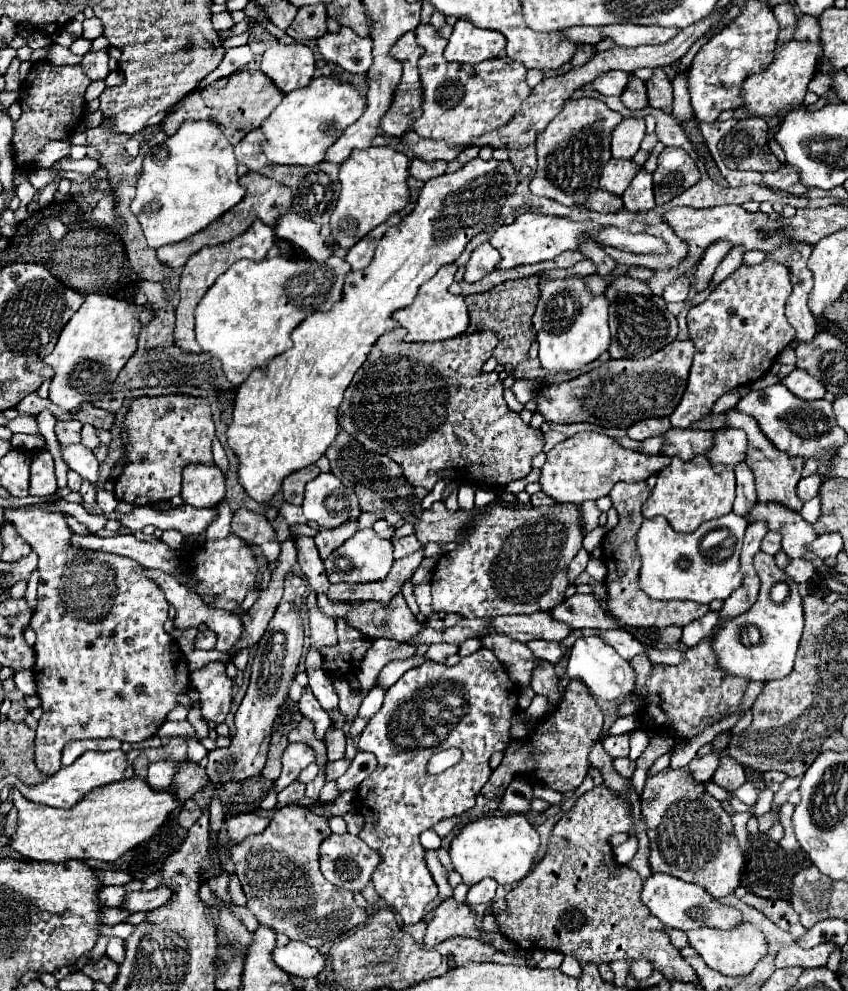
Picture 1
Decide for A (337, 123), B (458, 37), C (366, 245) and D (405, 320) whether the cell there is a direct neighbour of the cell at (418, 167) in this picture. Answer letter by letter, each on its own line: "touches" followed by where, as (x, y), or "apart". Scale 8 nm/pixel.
A: apart
B: apart
C: apart
D: apart

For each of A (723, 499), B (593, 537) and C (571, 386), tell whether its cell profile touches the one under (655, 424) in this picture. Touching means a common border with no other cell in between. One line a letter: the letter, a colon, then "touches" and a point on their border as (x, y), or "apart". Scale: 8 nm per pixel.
A: apart
B: apart
C: touches (646, 419)

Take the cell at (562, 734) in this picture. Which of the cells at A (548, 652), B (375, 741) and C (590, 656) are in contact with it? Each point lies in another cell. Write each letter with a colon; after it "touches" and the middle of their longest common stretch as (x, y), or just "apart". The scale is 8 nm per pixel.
A: apart
B: touches (486, 781)
C: touches (588, 688)

